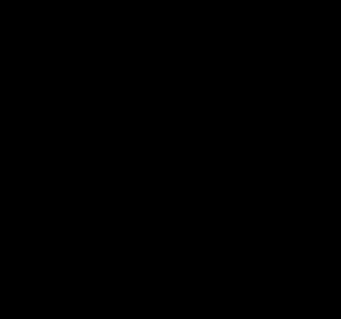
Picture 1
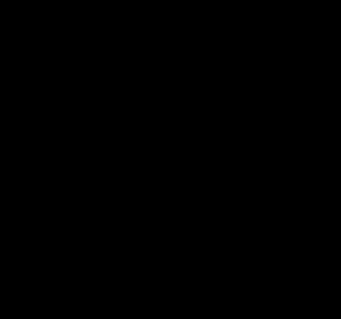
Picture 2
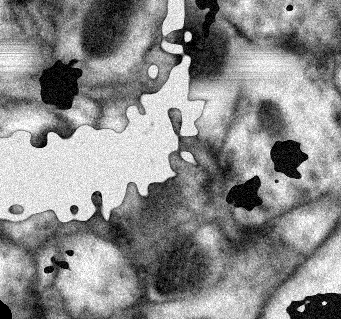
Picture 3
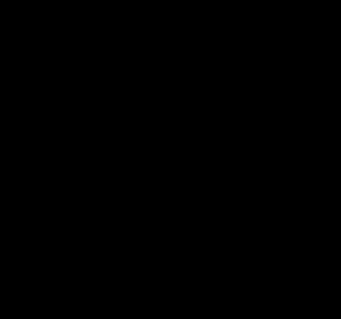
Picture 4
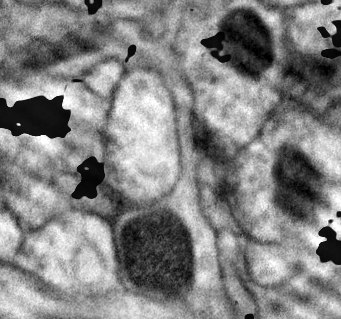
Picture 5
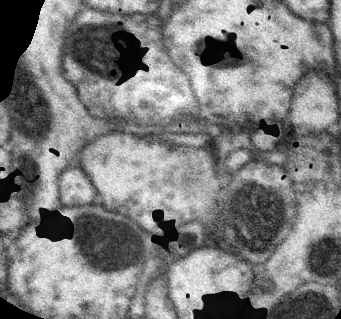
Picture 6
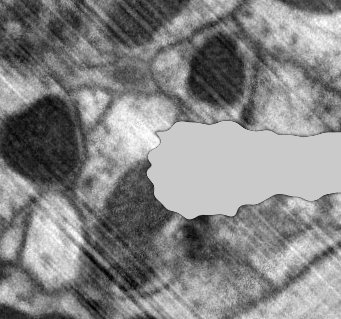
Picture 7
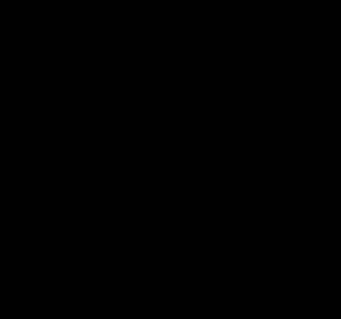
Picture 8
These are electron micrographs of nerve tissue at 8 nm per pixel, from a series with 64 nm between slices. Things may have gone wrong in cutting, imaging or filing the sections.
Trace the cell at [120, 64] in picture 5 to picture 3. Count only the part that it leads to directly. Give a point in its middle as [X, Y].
[83, 114]

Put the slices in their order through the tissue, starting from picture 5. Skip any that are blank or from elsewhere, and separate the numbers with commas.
5, 6, 3, 7

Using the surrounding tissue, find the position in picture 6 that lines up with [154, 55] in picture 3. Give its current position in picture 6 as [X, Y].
[84, 93]

